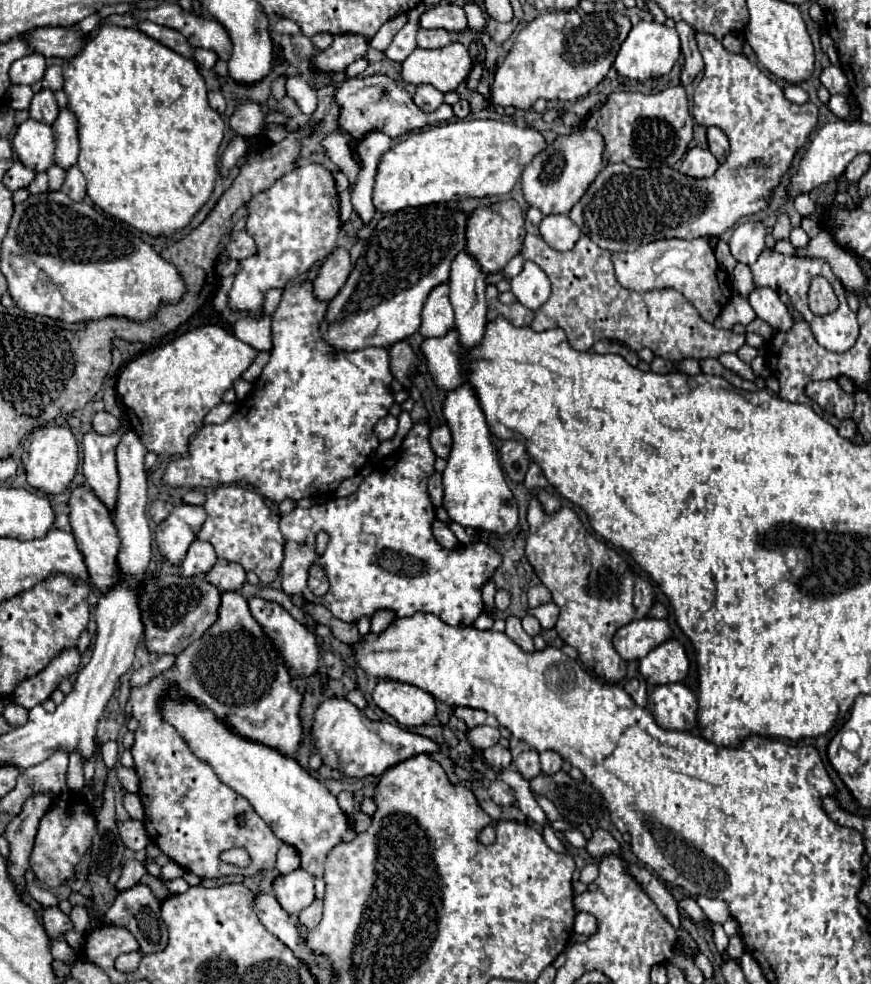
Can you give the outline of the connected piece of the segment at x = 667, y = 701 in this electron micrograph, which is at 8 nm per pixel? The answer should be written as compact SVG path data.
M684 684L656 686L648 710L666 730L694 730L698 726L698 698Z

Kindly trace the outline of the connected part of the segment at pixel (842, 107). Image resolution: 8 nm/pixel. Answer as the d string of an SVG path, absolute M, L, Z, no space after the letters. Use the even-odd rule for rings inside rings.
M834 94L834 96L830 98L830 102L828 102L828 108L830 108L830 112L836 114L838 118L846 118L848 112L850 112L848 100L846 100L844 94Z

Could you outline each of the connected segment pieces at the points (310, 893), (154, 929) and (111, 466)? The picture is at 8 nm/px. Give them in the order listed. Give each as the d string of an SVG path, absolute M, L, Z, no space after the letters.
M298 868L274 880L274 894L288 914L300 914L314 902L314 878Z
M136 884L132 888L120 892L118 898L114 900L114 904L110 906L110 910L104 914L104 922L112 924L112 926L126 926L134 934L136 942L140 944L142 956L162 952L168 944L168 930L160 918L160 902L154 898L152 890L144 884Z
M125 414L121 415L121 427L112 434L84 434L84 476L86 486L90 486L96 498L114 514L114 502L118 500L118 470L116 470L116 444L122 434L128 431L129 424Z

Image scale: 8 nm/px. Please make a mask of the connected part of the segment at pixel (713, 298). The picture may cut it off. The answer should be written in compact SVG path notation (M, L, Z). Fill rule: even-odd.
M706 238L656 240L640 246L634 252L614 252L612 262L616 278L624 288L634 292L648 292L658 288L678 290L710 324L716 320L716 316L732 296L730 276L724 270L720 270Z

